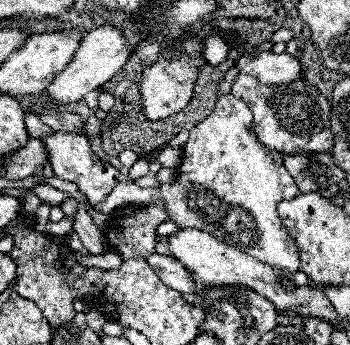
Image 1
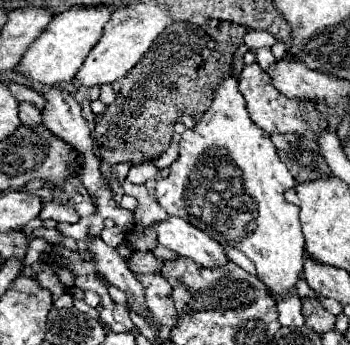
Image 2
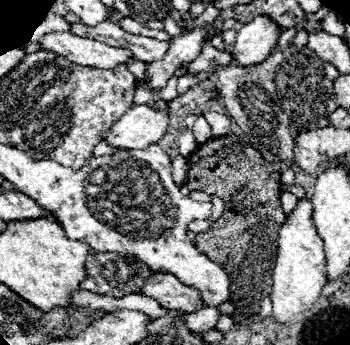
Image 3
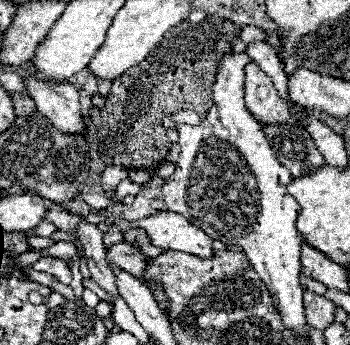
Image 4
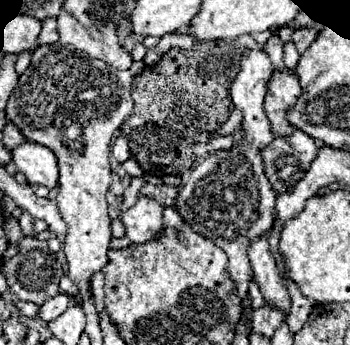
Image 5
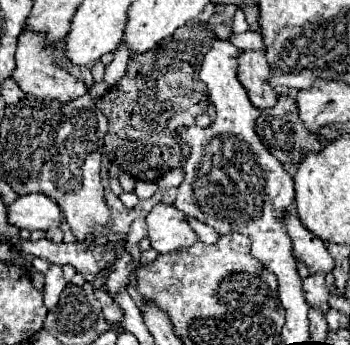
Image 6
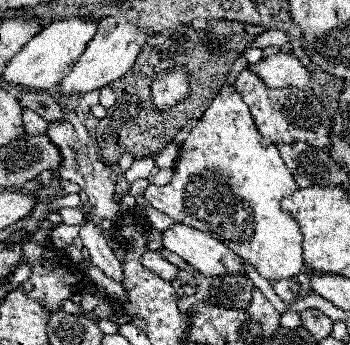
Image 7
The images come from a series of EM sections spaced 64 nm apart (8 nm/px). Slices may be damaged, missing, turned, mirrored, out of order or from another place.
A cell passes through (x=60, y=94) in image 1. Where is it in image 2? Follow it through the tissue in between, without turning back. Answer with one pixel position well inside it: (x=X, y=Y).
(x=127, y=37)

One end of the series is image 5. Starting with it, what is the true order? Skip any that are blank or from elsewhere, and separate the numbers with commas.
5, 6, 3, 4, 2, 7, 1

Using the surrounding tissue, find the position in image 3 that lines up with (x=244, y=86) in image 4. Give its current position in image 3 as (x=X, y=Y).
(x=184, y=283)

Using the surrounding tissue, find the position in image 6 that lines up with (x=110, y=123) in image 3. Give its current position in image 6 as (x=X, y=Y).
(x=188, y=253)

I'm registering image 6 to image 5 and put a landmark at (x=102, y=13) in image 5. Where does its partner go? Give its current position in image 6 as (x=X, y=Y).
(x=50, y=49)

